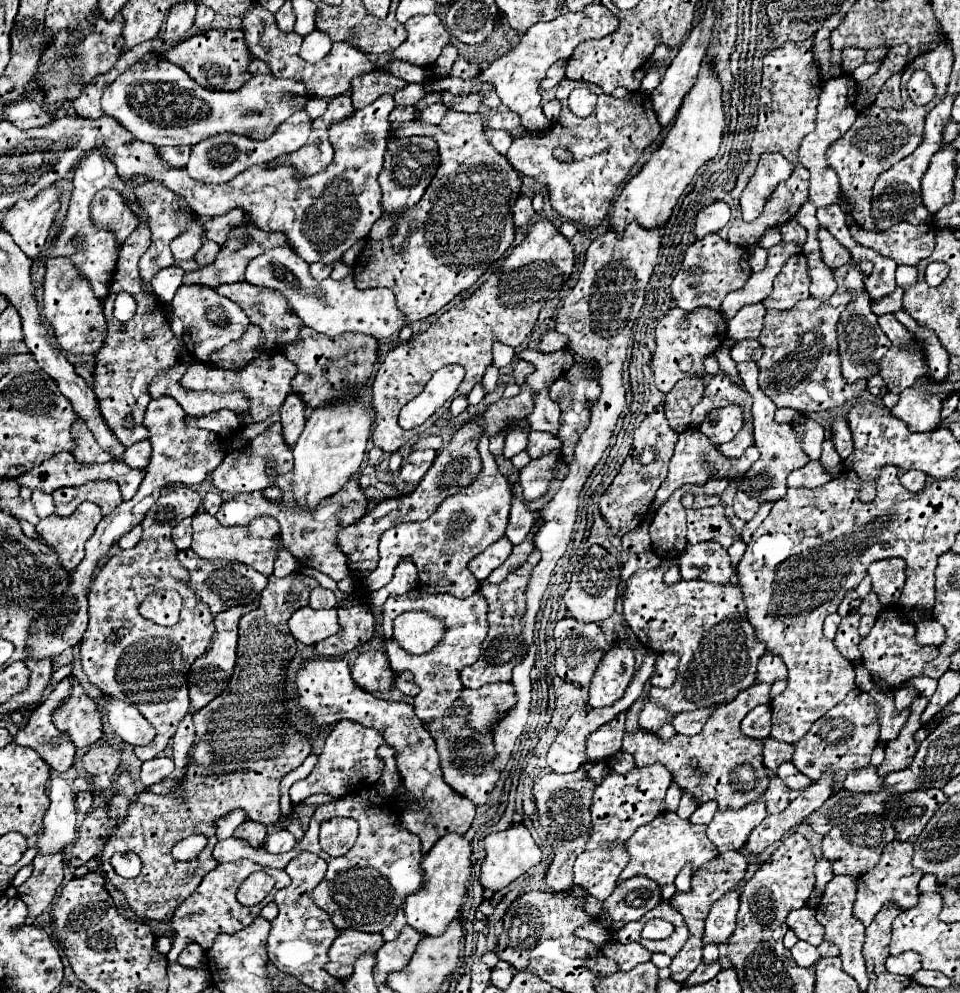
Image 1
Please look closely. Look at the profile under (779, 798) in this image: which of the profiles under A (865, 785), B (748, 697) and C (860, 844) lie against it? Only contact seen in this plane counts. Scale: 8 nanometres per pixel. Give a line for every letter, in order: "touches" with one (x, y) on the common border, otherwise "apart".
A: apart
B: touches (768, 784)
C: apart

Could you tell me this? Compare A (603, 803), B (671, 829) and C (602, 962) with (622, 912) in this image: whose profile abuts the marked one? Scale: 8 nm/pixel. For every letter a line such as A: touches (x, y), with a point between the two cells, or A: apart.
A: touches (612, 892)
B: touches (643, 876)
C: apart

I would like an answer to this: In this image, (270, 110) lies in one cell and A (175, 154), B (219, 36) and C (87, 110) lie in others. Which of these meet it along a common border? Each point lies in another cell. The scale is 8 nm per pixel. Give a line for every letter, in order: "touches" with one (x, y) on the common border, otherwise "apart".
A: touches (176, 145)
B: touches (198, 83)
C: touches (106, 88)

